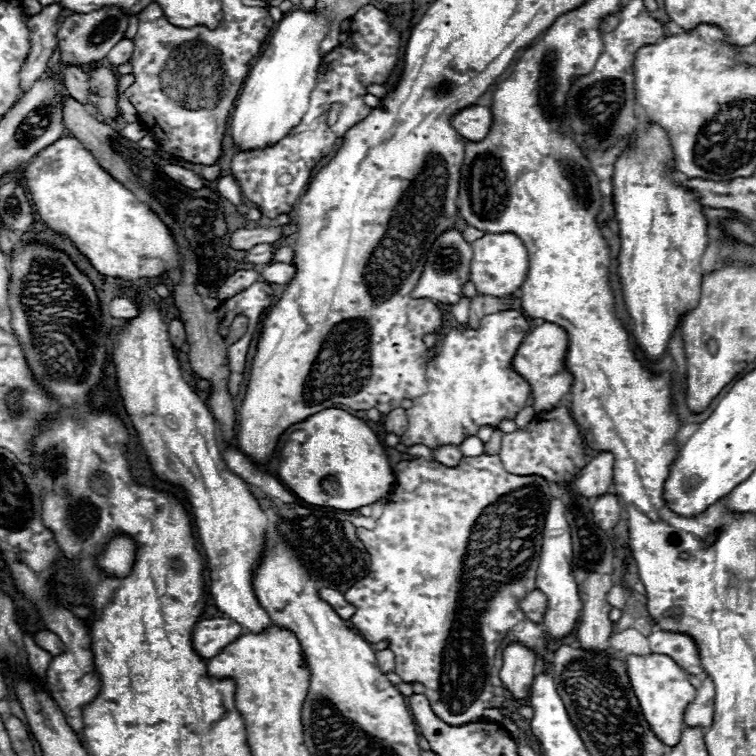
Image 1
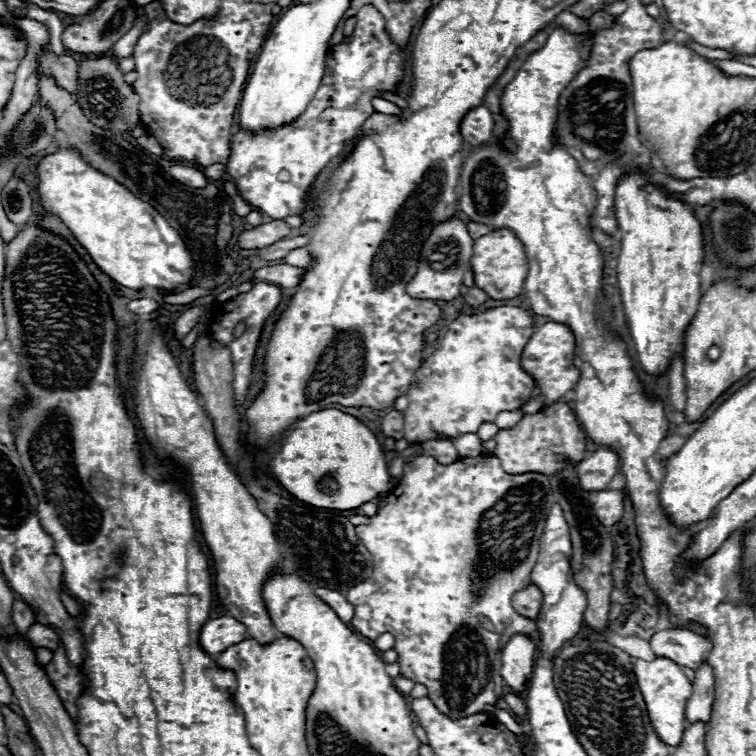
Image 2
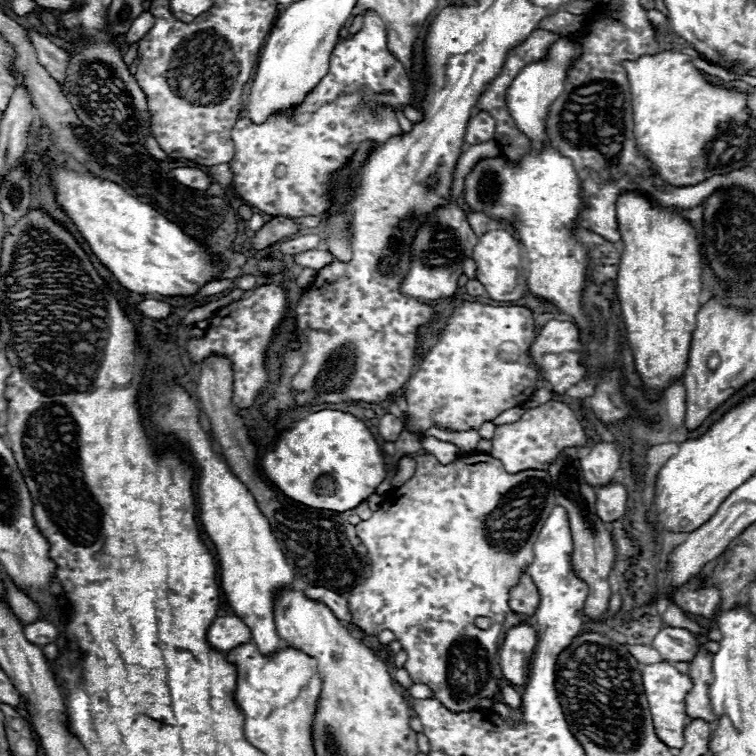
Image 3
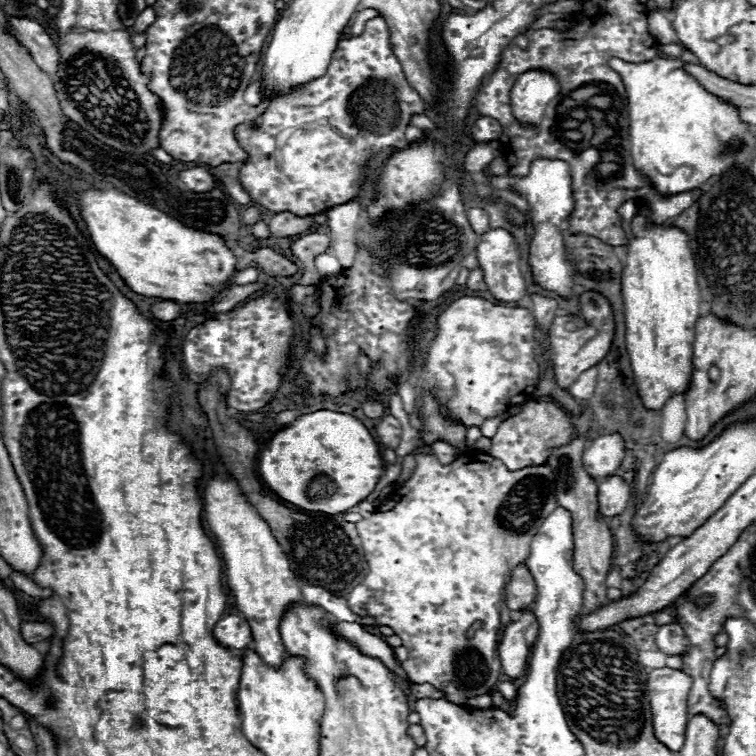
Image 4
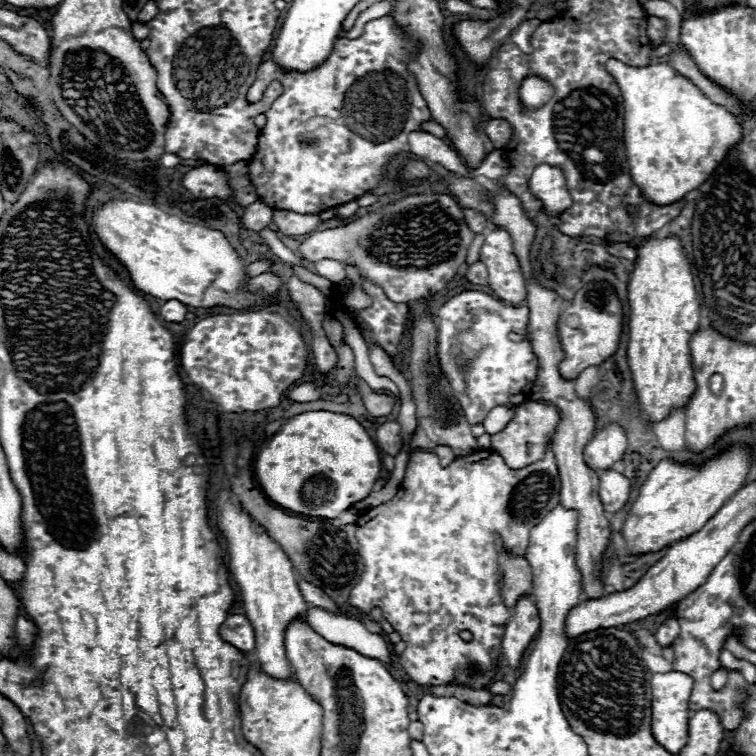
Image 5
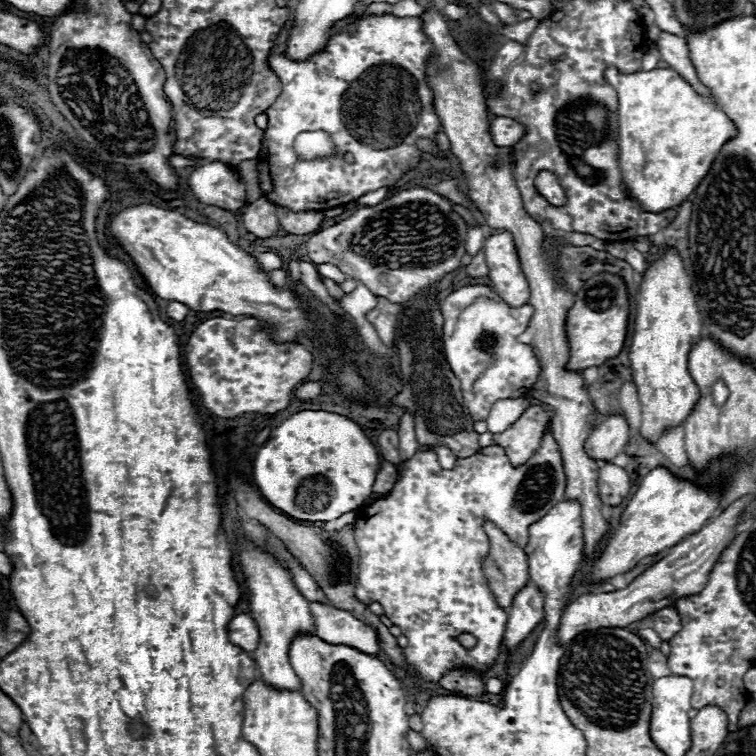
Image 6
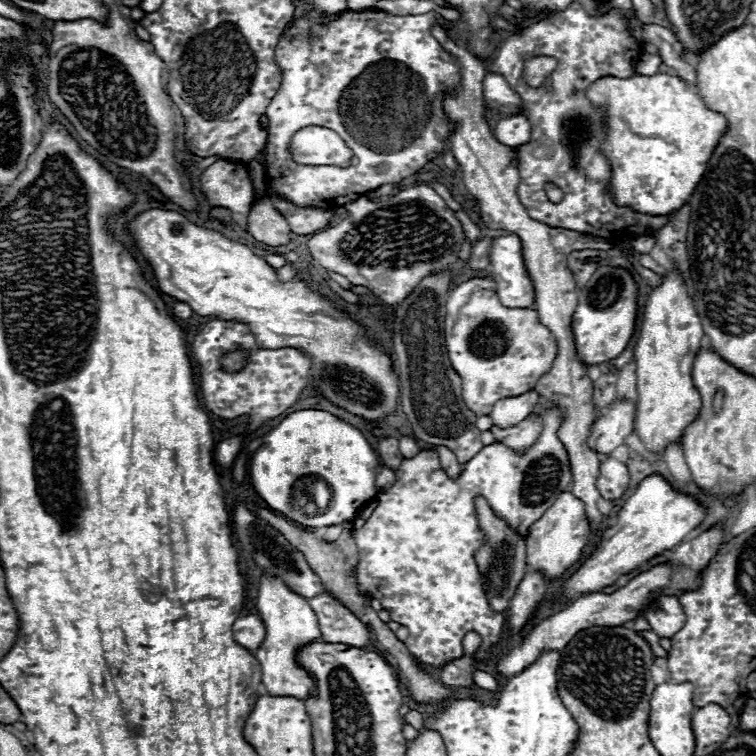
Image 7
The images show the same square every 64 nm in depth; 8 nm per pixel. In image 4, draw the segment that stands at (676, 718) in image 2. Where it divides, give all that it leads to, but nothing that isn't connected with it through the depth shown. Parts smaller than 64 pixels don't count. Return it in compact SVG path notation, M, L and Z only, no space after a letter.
M658 668L648 674L648 698L652 706L652 726L654 726L654 736L672 752L678 752L684 746L686 740L686 722L690 720L688 714L688 692L692 688L692 678L674 668Z

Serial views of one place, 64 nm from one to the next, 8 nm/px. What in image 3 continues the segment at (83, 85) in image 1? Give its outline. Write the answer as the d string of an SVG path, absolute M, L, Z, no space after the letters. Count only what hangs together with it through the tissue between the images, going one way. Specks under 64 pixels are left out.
M28 28L28 38L36 50L38 62L48 70L48 74L52 78L56 78L62 84L64 76L66 76L64 72L68 68L68 54L62 48L58 48L56 44L52 44L50 38L36 28Z

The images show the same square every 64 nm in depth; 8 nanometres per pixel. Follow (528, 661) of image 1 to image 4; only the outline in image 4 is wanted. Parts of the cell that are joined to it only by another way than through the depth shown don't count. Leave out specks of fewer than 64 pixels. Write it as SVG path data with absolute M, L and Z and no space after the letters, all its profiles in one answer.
M528 608L522 610L520 616L506 626L502 642L498 646L498 654L502 668L510 678L520 678L524 674L526 658L536 642L536 636L538 620L534 618L534 612Z

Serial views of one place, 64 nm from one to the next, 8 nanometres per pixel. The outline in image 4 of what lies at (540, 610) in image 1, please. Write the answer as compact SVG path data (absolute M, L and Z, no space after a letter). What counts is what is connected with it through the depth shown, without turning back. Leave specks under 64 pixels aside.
M518 564L512 570L512 578L506 584L506 604L510 610L530 608L536 598L536 586L526 564Z

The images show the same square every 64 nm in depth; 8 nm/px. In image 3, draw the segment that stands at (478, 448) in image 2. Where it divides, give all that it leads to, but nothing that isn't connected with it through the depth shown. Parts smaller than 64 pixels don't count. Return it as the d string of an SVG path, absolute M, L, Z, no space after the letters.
M430 428L424 432L424 436L434 436L438 440L444 440L444 442L452 442L454 446L460 448L462 454L474 454L478 452L478 440L480 440L480 434L476 430L466 430L466 432L446 432L446 430L440 430L440 428Z

